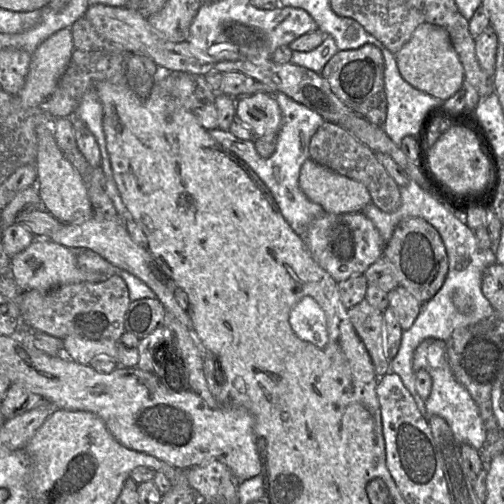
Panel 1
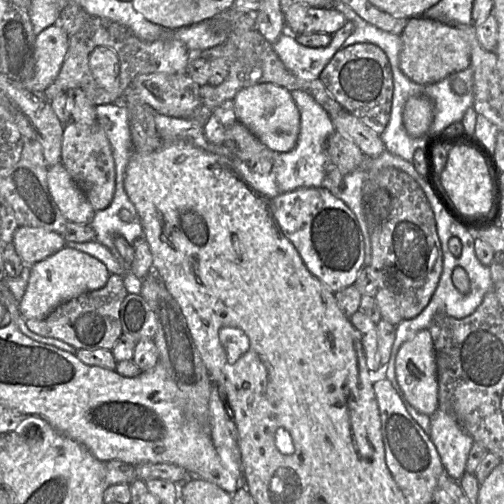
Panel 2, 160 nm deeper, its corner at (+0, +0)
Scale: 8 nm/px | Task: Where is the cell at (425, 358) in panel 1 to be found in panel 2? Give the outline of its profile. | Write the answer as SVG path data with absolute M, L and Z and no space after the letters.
M441 409L430 416L429 437L434 444L445 472L455 481L465 473L468 453L474 443L456 418Z

